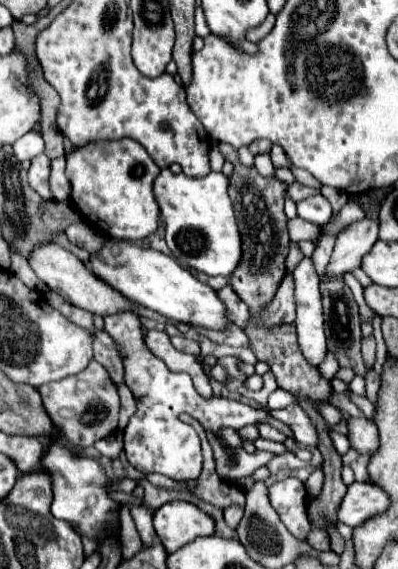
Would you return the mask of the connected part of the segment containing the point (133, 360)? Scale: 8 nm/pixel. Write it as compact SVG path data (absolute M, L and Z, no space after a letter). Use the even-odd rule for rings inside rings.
M119 313L119 315L107 315L105 319L105 331L113 337L119 355L123 357L125 367L125 385L133 391L133 397L137 401L137 411L131 417L127 429L125 429L125 453L129 453L127 461L139 469L141 473L161 473L169 479L197 479L203 467L203 455L200 439L195 429L189 429L187 423L179 421L181 413L189 413L193 419L201 423L205 431L211 431L217 435L221 444L229 448L229 445L221 437L221 429L225 427L245 427L251 423L267 423L288 438L293 438L290 427L274 419L262 409L253 409L249 405L243 405L239 401L231 401L225 397L209 397L203 399L187 373L173 373L167 369L167 365L155 357L143 341L141 335L141 321L135 313Z

